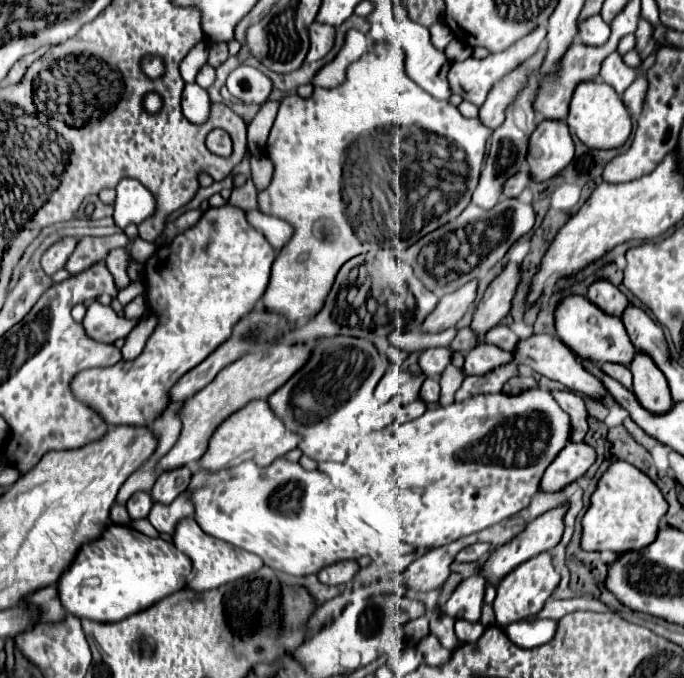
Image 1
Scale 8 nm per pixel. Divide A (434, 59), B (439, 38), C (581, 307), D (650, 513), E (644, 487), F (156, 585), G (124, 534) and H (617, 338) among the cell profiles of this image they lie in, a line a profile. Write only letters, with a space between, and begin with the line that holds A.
A
B
C H
D E
F G

